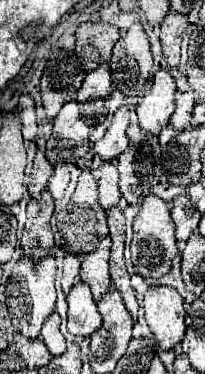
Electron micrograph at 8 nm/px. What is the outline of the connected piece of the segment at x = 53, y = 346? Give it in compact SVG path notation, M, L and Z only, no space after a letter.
M53 312L53 314L43 322L43 328L41 328L41 338L43 338L47 350L51 352L51 356L59 356L59 354L63 354L63 352L67 350L65 338L63 338L63 334L61 334L61 330L59 330L59 322L61 322L59 314Z

